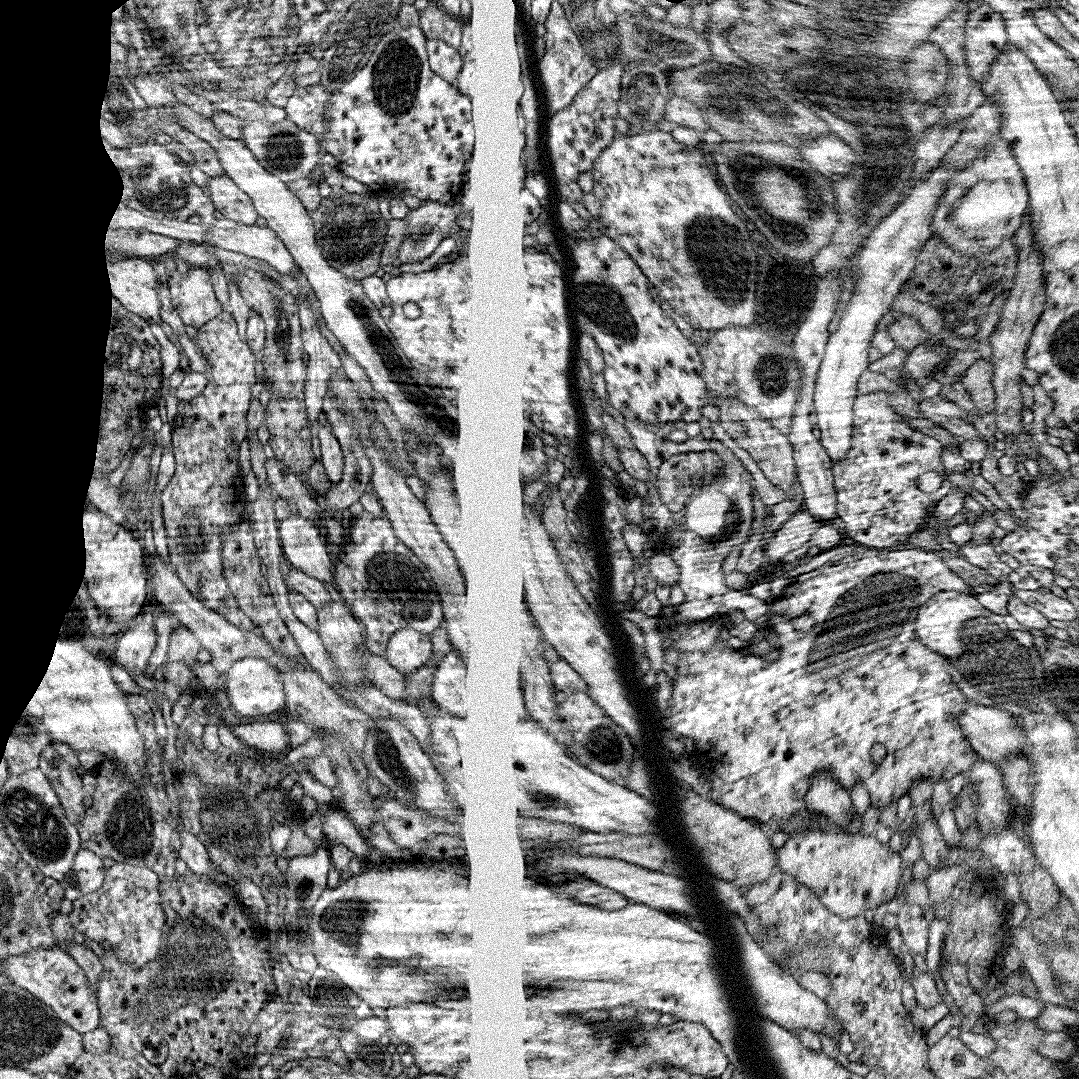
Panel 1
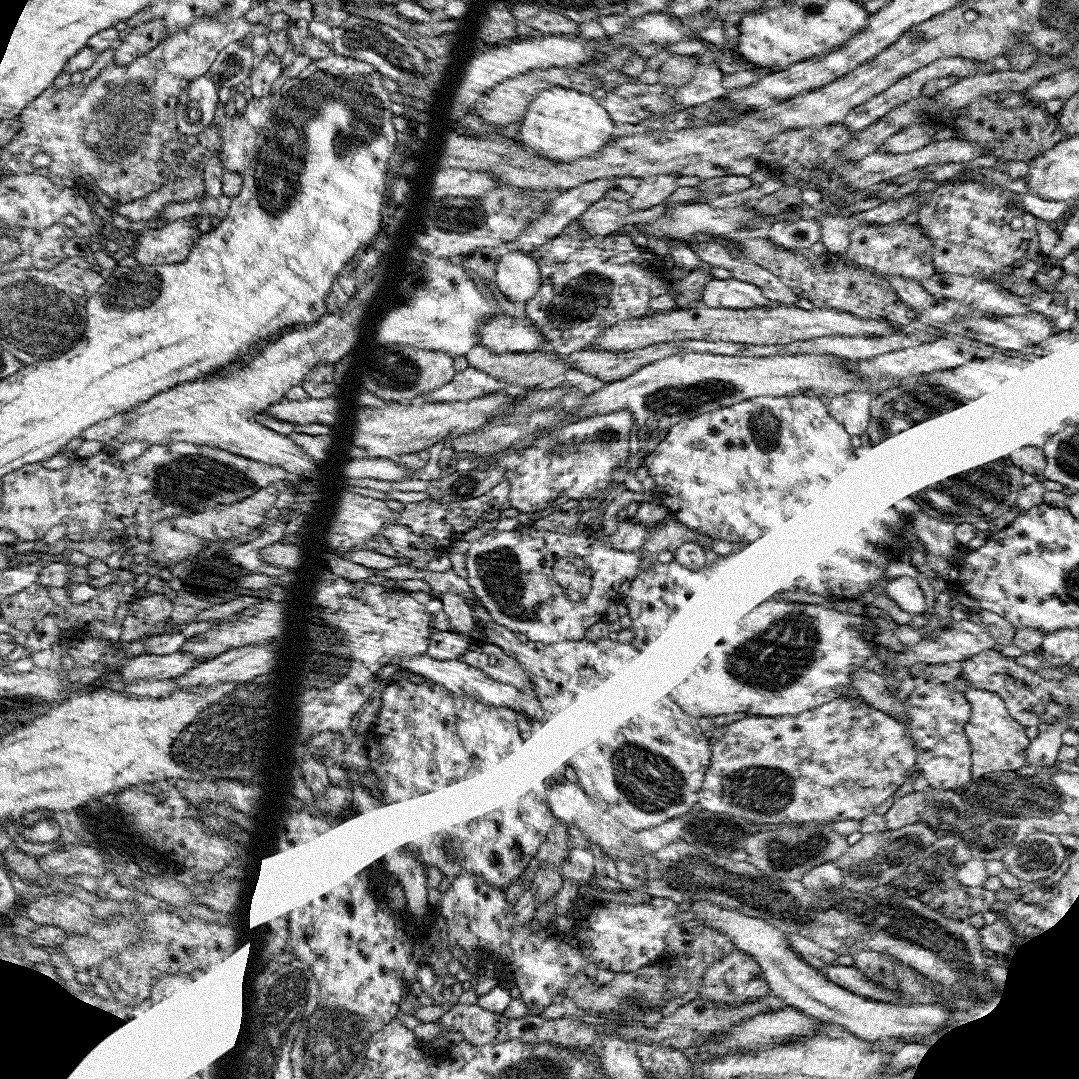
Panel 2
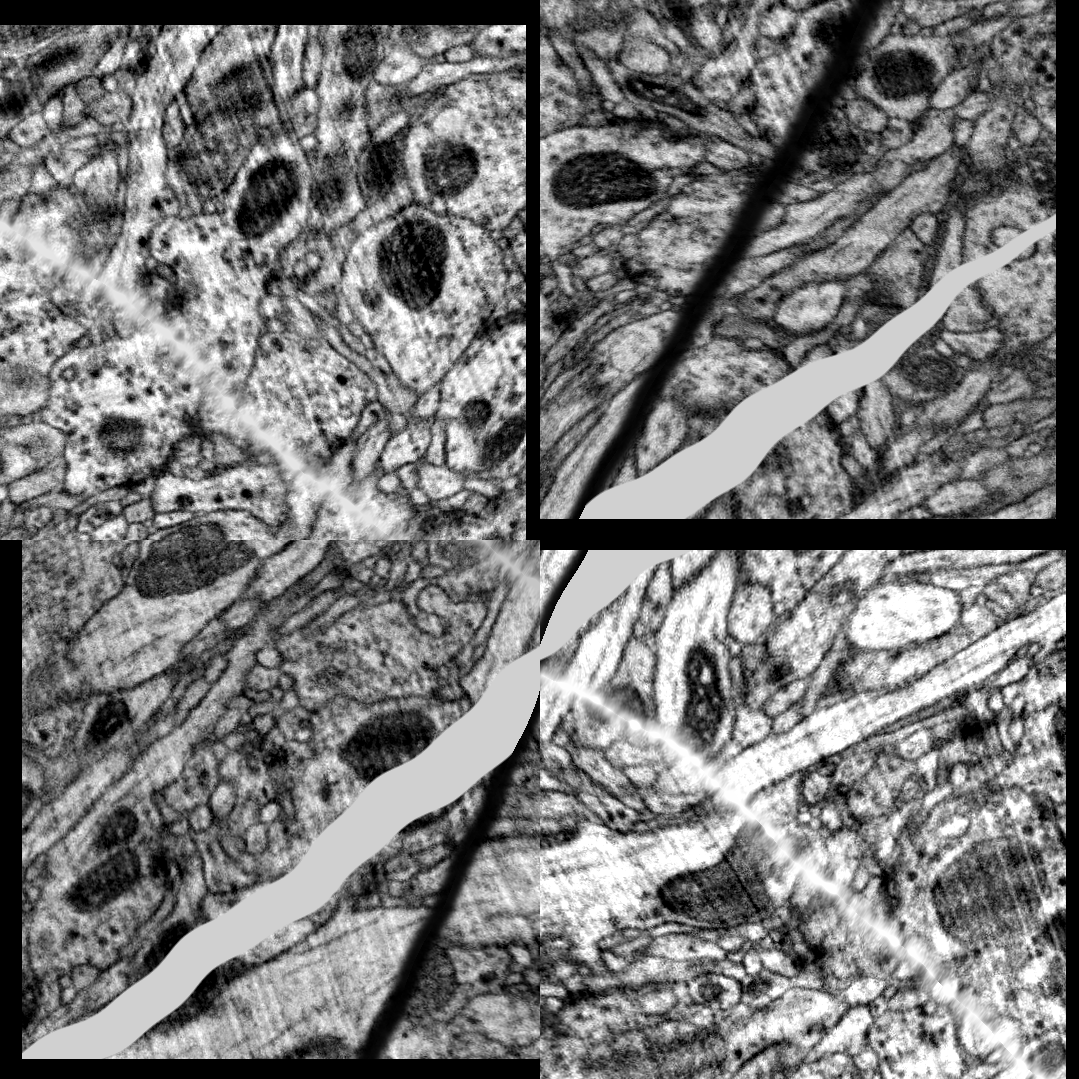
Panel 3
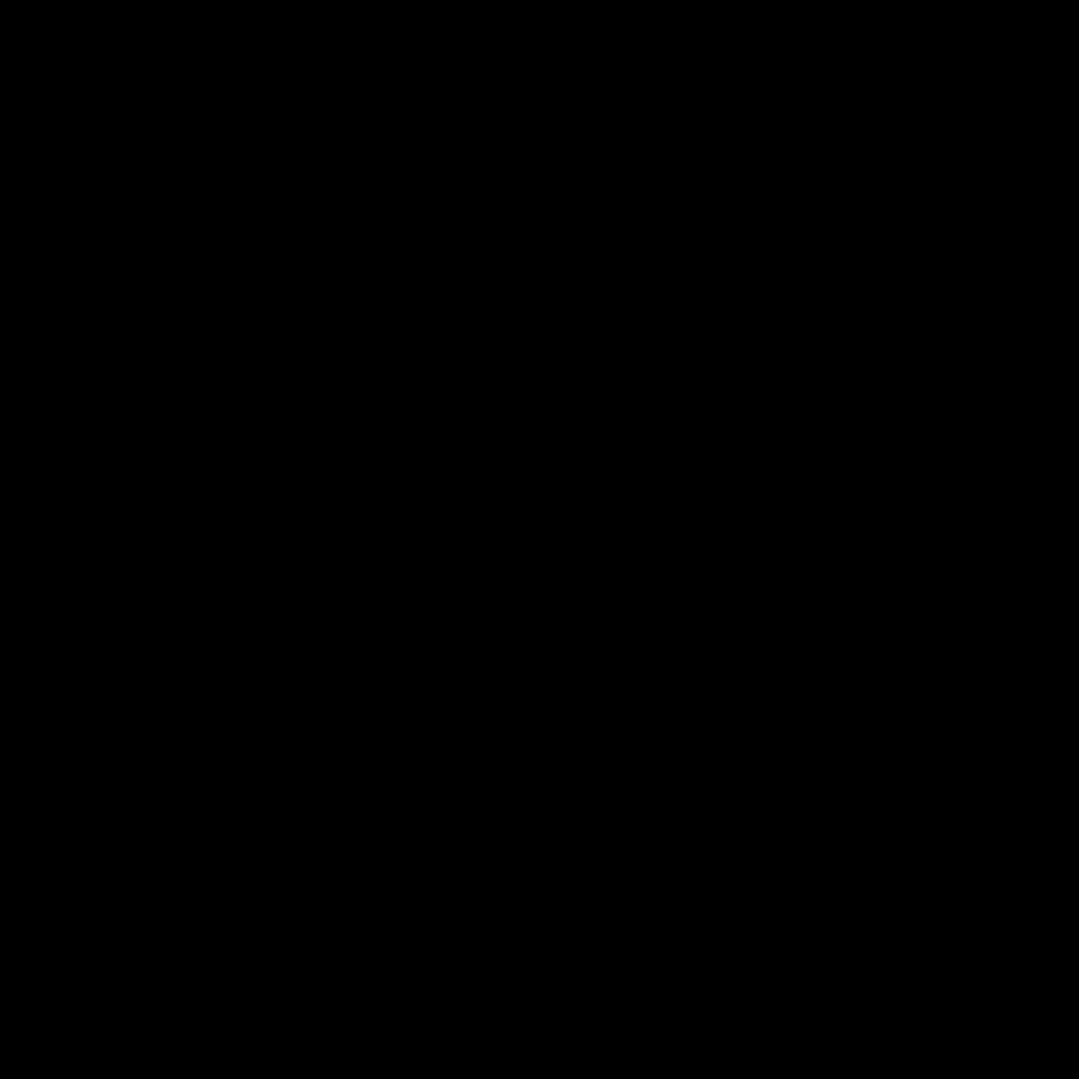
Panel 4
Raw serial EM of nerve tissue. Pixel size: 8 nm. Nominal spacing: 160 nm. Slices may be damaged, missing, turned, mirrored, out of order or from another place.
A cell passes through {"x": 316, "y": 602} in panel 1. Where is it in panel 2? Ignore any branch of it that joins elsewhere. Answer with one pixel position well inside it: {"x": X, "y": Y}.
{"x": 655, "y": 188}

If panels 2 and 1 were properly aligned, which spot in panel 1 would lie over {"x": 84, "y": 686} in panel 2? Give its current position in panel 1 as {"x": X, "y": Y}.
{"x": 1009, "y": 843}

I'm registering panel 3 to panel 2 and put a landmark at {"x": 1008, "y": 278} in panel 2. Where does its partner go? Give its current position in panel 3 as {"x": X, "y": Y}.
{"x": 997, "y": 194}

